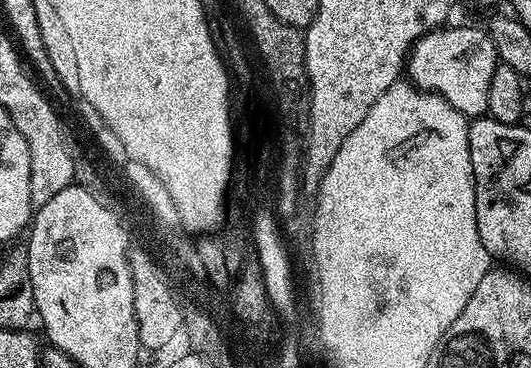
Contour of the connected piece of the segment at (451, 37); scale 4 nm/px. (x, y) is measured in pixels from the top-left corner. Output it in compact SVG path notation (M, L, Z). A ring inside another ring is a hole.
M448 26L422 34L413 43L407 54L408 81L431 94L438 94L470 120L482 117L487 111L487 88L491 88L491 76L499 64L497 45L488 29Z

